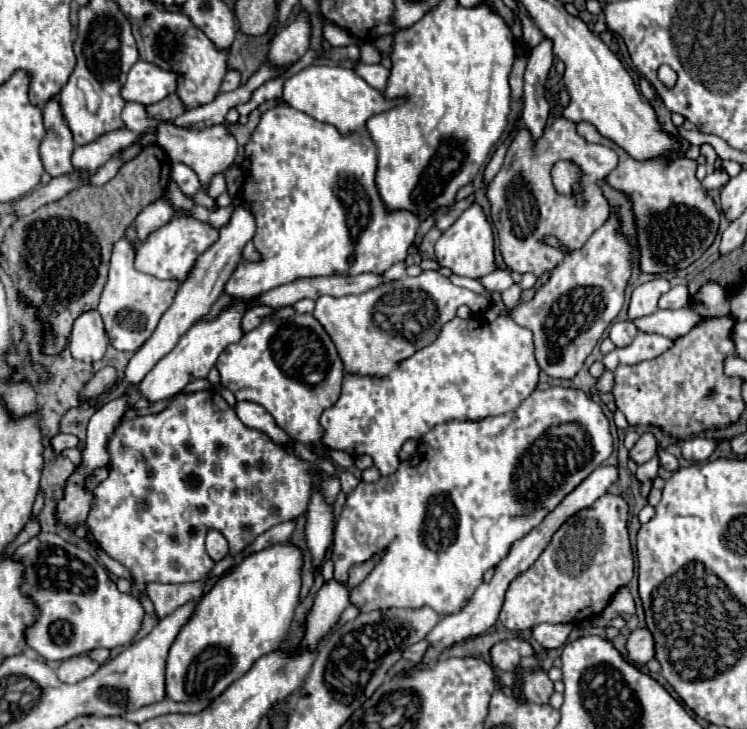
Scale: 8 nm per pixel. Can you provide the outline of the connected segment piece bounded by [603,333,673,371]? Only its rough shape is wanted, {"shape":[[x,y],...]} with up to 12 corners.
{"shape":[[637,333],[603,359],[609,371],[659,357],[673,339]]}

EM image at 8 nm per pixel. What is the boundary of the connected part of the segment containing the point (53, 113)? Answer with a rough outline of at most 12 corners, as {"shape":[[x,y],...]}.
{"shape":[[57,99],[45,103],[39,147],[51,177],[73,171],[75,141]]}

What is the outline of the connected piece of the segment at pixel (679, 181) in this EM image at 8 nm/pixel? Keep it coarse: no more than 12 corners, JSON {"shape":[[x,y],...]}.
{"shape":[[611,147],[607,181],[633,199],[641,271],[685,269],[711,247],[721,211],[681,157],[635,161]]}

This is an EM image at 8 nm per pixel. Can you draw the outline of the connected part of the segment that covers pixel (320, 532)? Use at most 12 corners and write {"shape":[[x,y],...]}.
{"shape":[[313,491],[305,525],[313,563],[333,541],[333,509]]}

